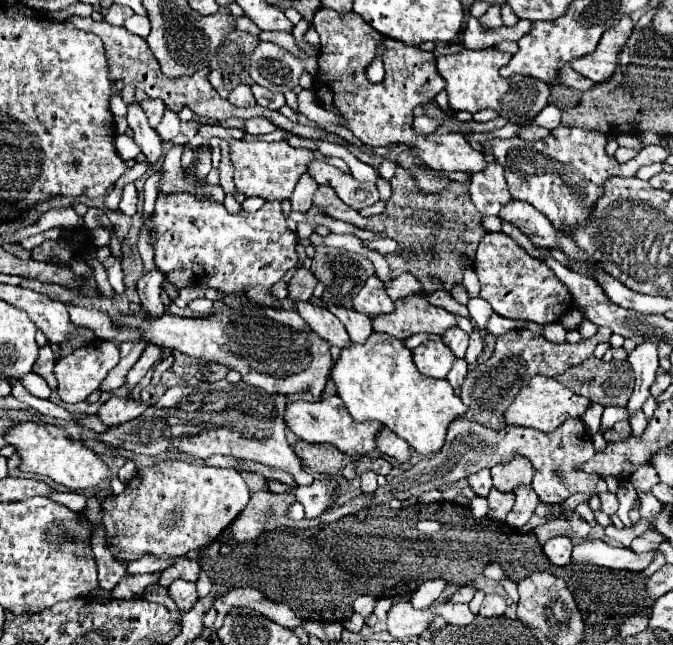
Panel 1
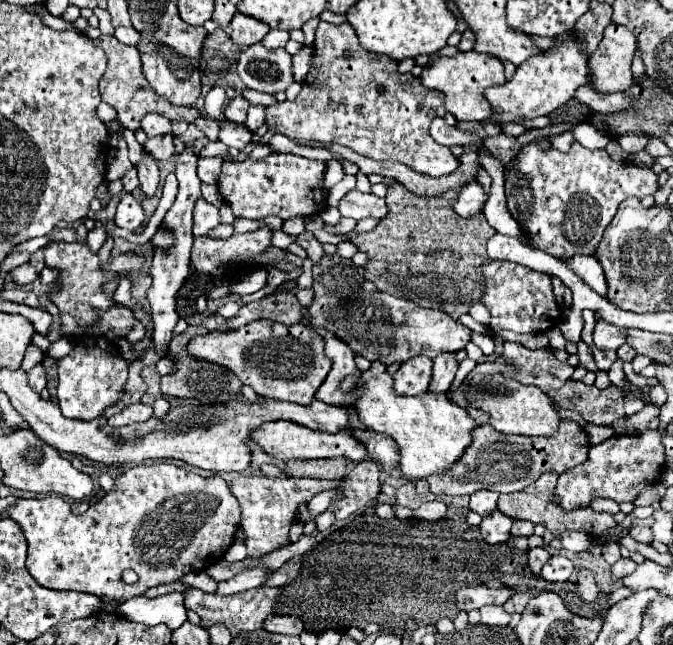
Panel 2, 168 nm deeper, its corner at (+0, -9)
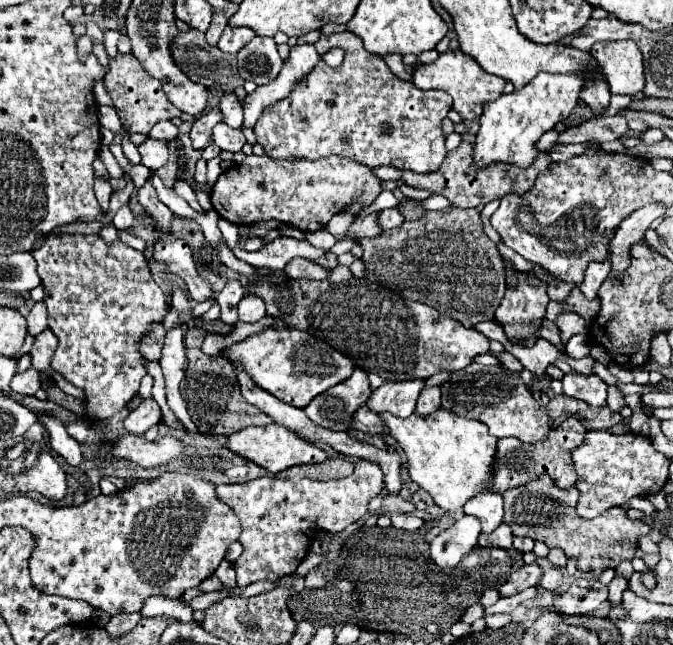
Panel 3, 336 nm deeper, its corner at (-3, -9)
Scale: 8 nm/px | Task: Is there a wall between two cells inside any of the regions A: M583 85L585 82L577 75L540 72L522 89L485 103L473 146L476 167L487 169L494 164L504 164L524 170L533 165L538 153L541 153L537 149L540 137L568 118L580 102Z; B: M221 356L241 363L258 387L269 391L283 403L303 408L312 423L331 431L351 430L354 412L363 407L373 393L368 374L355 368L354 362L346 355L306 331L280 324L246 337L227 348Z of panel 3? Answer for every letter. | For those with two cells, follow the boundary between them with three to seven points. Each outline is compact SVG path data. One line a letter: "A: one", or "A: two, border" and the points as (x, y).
A: one
B: two, border (355, 368), (348, 378), (330, 386), (303, 408)

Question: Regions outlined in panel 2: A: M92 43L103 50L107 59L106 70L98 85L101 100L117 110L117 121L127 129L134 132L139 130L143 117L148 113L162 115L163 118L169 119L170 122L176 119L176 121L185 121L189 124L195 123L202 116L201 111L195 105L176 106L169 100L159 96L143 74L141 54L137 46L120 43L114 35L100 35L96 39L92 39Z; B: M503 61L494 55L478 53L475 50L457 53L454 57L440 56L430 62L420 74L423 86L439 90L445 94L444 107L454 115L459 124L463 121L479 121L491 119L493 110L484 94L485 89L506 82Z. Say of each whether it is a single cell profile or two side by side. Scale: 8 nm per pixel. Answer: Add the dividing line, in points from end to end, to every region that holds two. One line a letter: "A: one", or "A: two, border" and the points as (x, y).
A: one
B: one

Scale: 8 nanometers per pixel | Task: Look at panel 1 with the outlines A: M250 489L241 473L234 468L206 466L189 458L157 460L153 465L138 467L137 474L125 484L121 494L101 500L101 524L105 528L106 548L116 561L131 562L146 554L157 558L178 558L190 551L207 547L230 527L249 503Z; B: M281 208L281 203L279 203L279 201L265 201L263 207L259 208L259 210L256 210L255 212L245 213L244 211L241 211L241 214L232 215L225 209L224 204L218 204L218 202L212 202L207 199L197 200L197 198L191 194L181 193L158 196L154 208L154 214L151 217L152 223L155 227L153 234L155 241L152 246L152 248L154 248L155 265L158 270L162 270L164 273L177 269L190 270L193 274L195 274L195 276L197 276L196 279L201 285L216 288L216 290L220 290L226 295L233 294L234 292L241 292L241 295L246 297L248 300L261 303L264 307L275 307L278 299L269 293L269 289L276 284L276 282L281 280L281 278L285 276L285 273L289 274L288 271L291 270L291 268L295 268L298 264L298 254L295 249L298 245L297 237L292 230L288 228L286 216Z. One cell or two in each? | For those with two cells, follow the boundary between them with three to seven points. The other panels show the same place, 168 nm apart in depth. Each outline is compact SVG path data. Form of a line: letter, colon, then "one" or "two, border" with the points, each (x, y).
A: one
B: one

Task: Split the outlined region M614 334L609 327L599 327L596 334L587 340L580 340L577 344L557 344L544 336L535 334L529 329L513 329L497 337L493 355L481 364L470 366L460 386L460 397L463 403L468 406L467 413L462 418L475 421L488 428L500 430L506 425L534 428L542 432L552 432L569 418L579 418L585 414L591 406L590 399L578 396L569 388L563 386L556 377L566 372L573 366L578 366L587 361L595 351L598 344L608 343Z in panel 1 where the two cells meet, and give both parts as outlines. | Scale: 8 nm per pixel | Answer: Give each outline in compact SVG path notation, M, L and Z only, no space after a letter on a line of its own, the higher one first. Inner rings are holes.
M599 327L596 334L577 344L557 344L544 336L535 334L529 329L513 329L497 337L493 355L481 364L470 366L460 386L460 397L468 406L467 413L462 418L475 421L488 428L500 430L506 426L503 414L511 405L512 397L519 393L520 386L533 376L556 378L573 366L587 361L598 344L608 343L614 334L609 327Z
M538 375L531 377L527 383L520 386L519 393L512 397L511 405L505 410L503 419L506 425L552 432L569 418L581 419L591 405L590 399L578 396L556 378Z

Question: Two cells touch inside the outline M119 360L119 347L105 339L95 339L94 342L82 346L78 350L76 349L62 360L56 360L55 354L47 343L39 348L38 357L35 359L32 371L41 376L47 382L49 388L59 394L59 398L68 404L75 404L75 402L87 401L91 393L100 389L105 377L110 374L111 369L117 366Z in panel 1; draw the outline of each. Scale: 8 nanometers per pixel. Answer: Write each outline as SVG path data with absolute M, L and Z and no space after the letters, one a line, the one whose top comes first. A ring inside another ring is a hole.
M95 339L82 348L78 348L69 356L62 360L57 360L54 367L54 374L58 383L57 394L59 398L68 404L87 401L91 393L100 389L105 377L110 374L110 370L117 366L120 360L119 347L113 342L105 339Z
M49 343L39 348L38 357L35 359L32 371L38 374L47 382L49 388L57 391L58 383L54 374L54 367L56 363L55 354L52 352Z

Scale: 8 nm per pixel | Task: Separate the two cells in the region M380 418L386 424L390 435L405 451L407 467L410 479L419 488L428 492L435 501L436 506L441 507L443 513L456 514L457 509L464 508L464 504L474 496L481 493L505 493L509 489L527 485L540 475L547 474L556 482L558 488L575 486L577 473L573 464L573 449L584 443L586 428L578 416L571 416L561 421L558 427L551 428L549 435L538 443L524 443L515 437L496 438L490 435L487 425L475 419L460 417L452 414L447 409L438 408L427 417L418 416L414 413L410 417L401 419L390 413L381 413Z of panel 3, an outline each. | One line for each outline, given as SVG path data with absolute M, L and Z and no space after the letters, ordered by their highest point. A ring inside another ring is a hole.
M442 408L433 411L427 417L412 413L410 417L401 419L390 413L381 413L380 418L390 431L389 434L405 451L410 479L431 495L436 506L441 507L443 513L456 514L457 509L464 508L464 504L474 496L481 493L495 493L493 489L494 460L499 438L490 435L487 425L481 421L460 417Z
M578 416L561 421L558 427L551 428L549 435L538 443L524 443L515 437L499 438L494 460L493 489L505 493L509 489L527 485L540 475L547 474L558 488L575 486L577 473L573 464L573 449L584 443L586 428Z

